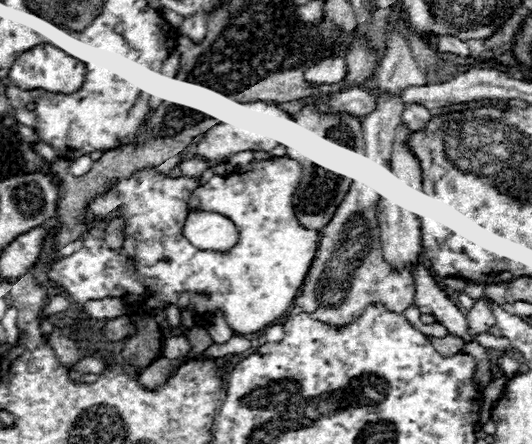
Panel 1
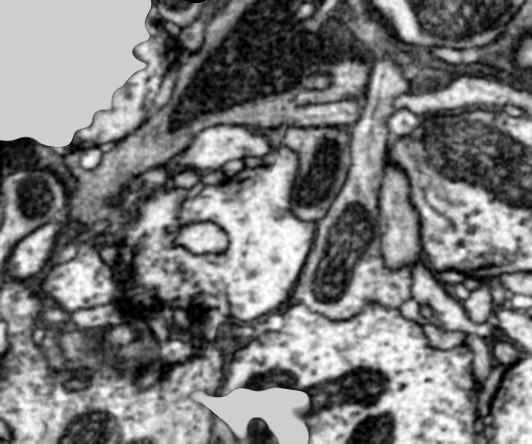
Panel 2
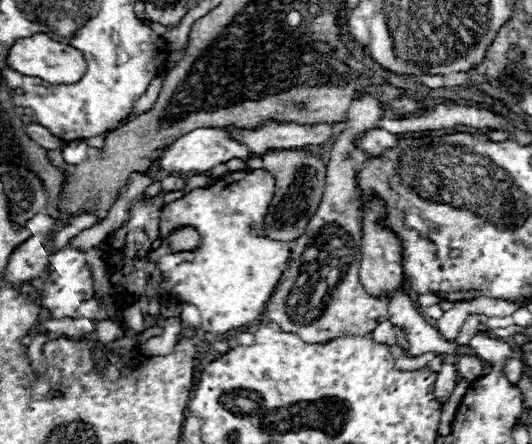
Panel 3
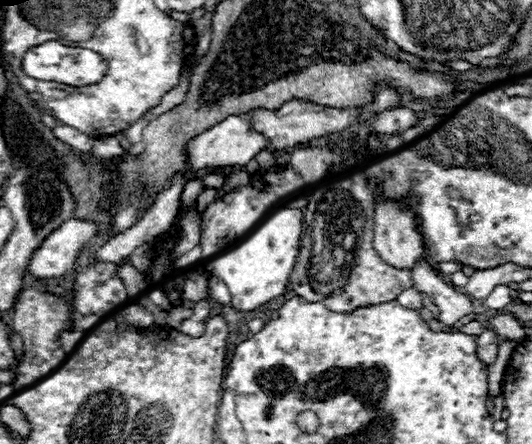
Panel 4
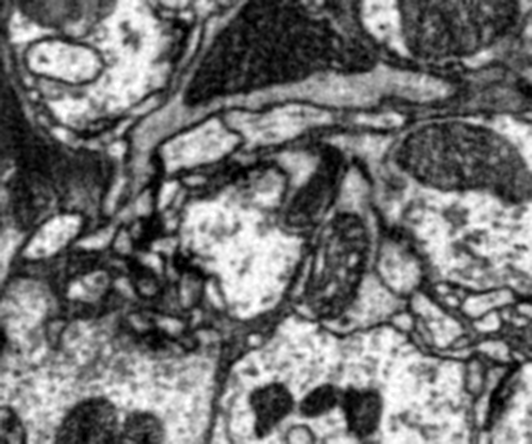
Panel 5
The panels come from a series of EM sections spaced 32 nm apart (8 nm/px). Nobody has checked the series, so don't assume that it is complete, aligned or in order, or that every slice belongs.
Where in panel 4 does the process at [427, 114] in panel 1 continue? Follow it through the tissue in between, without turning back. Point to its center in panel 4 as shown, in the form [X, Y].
[397, 121]

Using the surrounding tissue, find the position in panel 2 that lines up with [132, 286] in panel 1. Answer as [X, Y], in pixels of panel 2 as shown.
[126, 294]

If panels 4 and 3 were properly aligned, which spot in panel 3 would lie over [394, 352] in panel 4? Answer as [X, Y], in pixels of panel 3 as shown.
[357, 391]

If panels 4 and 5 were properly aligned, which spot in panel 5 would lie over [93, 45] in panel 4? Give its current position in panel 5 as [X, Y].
[91, 42]

